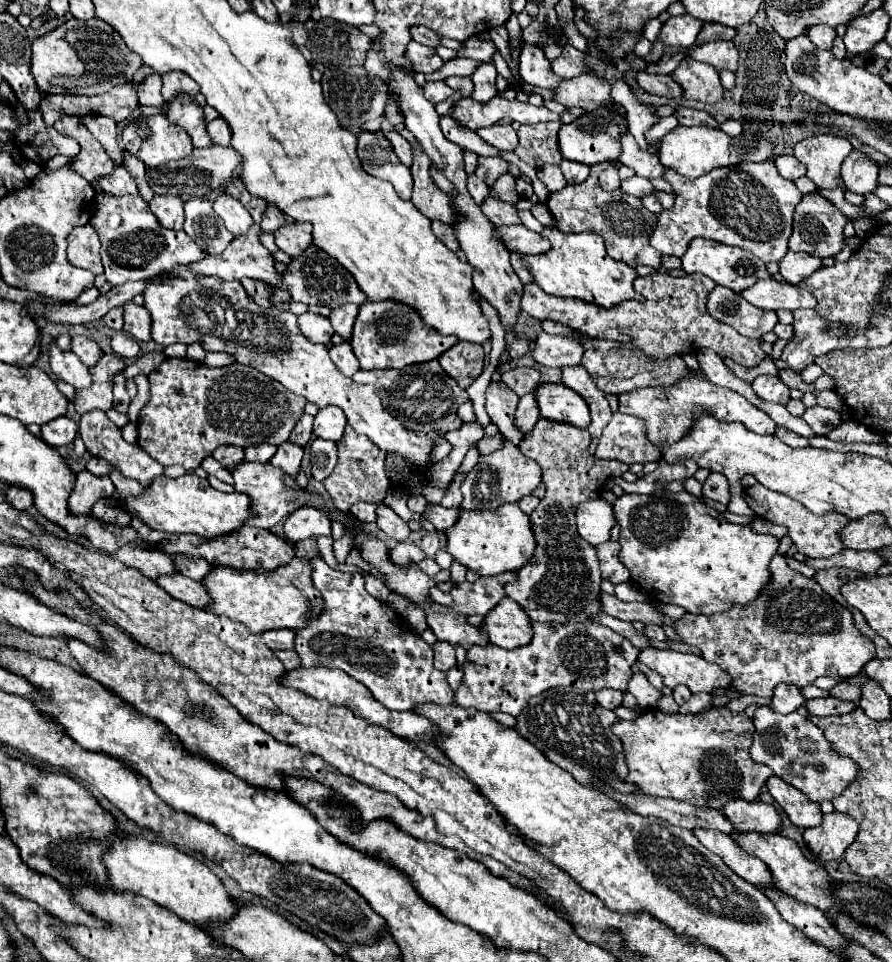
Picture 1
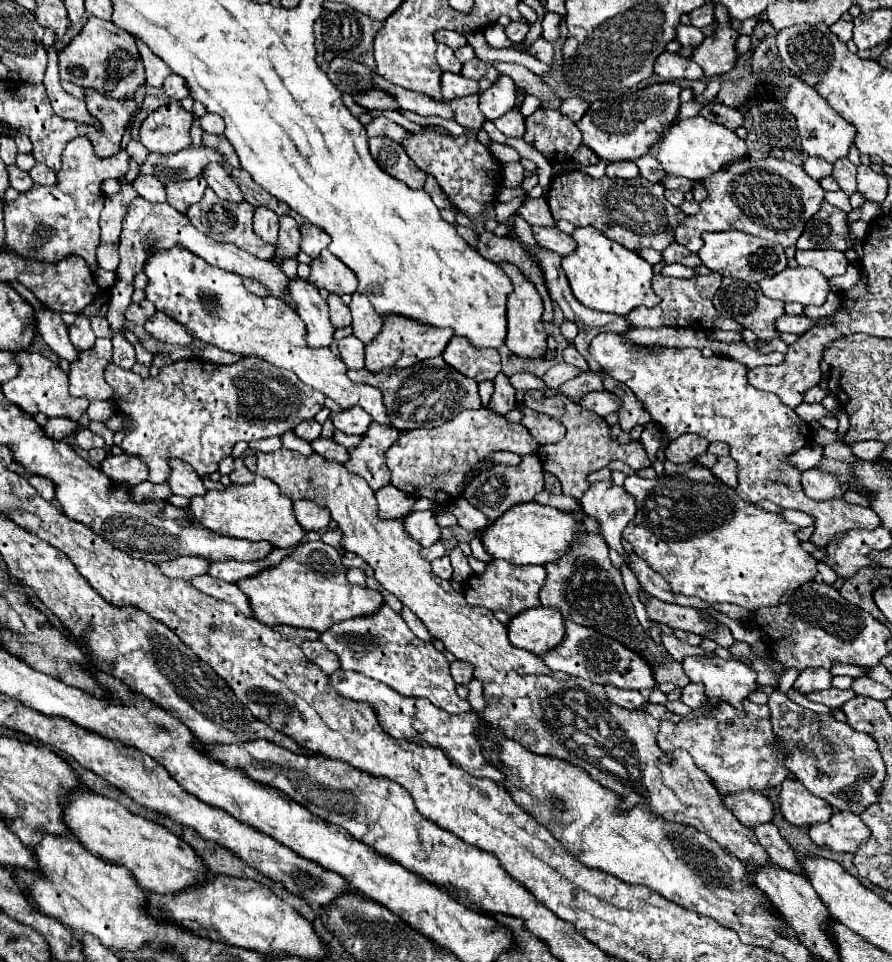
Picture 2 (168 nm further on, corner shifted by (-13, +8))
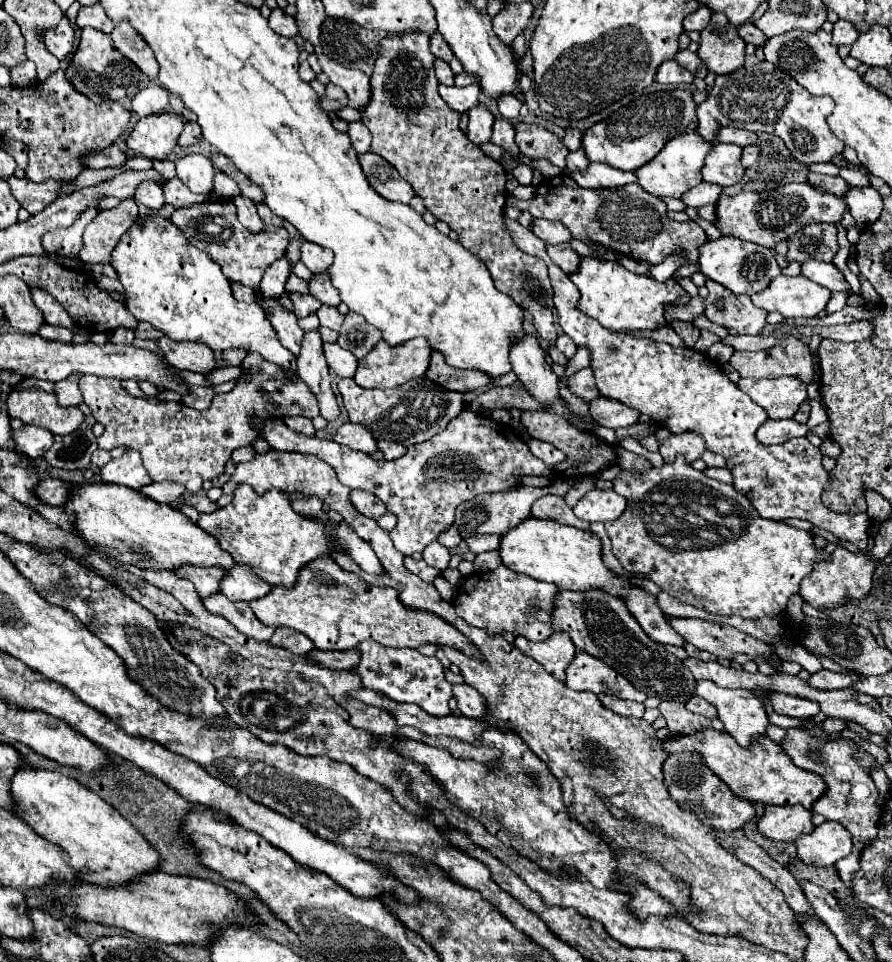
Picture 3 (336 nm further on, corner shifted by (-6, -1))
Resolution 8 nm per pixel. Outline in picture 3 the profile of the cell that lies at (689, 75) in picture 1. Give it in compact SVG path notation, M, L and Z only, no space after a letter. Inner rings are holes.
M714 13L708 27L700 33L698 55L706 61L708 71L726 75L744 65L744 47L746 43L740 39L738 27L724 13Z

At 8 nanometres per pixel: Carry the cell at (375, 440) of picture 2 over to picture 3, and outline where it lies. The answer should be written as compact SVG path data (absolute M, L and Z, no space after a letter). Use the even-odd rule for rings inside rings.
M378 441L378 447L382 449L382 453L384 453L384 457L386 459L398 459L398 457L402 457L404 453L406 453L406 447L404 445L400 445L400 443L388 443L388 441Z

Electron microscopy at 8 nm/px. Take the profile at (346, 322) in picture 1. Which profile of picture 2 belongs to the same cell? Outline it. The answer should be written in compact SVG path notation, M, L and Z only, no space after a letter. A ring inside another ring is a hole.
M359 292L353 294L349 308L353 316L353 322L351 322L353 336L357 336L363 344L371 342L381 330L381 316L375 316L375 310L371 308L367 296L359 296Z

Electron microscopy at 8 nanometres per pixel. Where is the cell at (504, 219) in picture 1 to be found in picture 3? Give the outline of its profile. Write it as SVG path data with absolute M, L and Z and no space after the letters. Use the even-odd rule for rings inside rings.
M534 219L532 231L536 237L540 237L544 243L548 245L558 245L558 243L568 243L572 239L572 235L568 233L568 229L564 225L560 225L558 221L548 221L548 219Z

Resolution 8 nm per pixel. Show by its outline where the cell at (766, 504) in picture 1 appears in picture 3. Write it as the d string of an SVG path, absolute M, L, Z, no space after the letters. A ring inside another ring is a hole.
M506 219L506 227L510 229L514 243L520 245L524 253L532 253L548 265L559 324L577 346L586 346L592 351L590 367L602 397L616 399L650 415L672 433L698 431L704 437L708 451L724 455L726 467L734 477L734 489L748 497L764 519L806 519L812 525L834 533L838 539L854 543L862 551L866 549L870 527L868 513L840 515L824 507L820 501L822 489L830 479L830 473L822 467L820 447L814 447L806 437L790 439L784 445L762 445L756 439L756 429L768 419L766 411L734 383L730 383L718 363L688 347L672 347L668 343L604 329L598 321L578 309L576 301L580 299L580 291L570 277L552 263L546 253L546 243L518 221Z

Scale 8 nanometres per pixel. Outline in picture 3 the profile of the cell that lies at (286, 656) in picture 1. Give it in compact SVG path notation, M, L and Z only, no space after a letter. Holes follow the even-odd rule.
M312 649L308 653L310 659L314 659L316 663L334 669L334 671L344 671L344 669L352 669L356 667L356 661L360 661L360 653L356 653L356 649L350 651L320 651L320 649Z

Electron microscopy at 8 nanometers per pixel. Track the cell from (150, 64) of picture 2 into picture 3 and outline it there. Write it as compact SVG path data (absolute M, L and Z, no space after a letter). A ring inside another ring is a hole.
M122 21L120 25L116 25L110 37L114 41L114 47L130 61L134 61L148 79L158 77L158 65L152 57L150 45L140 37L140 33L136 33L136 29L128 25L128 21Z

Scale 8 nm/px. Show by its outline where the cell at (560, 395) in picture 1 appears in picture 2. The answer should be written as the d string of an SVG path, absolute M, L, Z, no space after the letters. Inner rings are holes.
M605 390L603 392L589 392L587 396L583 396L583 408L591 410L603 418L611 412L617 412L619 404L621 404L621 400L615 394L605 392Z

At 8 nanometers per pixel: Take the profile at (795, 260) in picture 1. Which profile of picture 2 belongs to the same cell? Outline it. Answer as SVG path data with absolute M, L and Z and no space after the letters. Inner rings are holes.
M797 250L795 260L799 266L811 266L819 270L825 278L845 274L849 262L839 250Z

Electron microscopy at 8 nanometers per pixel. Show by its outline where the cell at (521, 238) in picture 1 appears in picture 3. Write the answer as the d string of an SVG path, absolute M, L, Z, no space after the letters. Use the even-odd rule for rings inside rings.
M560 243L560 245L548 245L546 247L550 259L564 271L564 273L576 273L578 265L580 265L580 255L568 245L568 243Z

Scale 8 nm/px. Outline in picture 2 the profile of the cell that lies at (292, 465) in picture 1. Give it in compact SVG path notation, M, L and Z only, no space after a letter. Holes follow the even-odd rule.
M311 418L311 420L303 420L295 430L295 436L301 438L301 440L317 440L319 434L321 434L321 426Z

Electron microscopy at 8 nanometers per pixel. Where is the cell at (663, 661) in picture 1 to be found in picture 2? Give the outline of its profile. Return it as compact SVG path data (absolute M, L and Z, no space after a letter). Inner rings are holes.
M687 656L683 670L691 682L701 682L711 700L725 700L743 710L741 702L757 688L755 672L737 660L723 660L719 656Z

